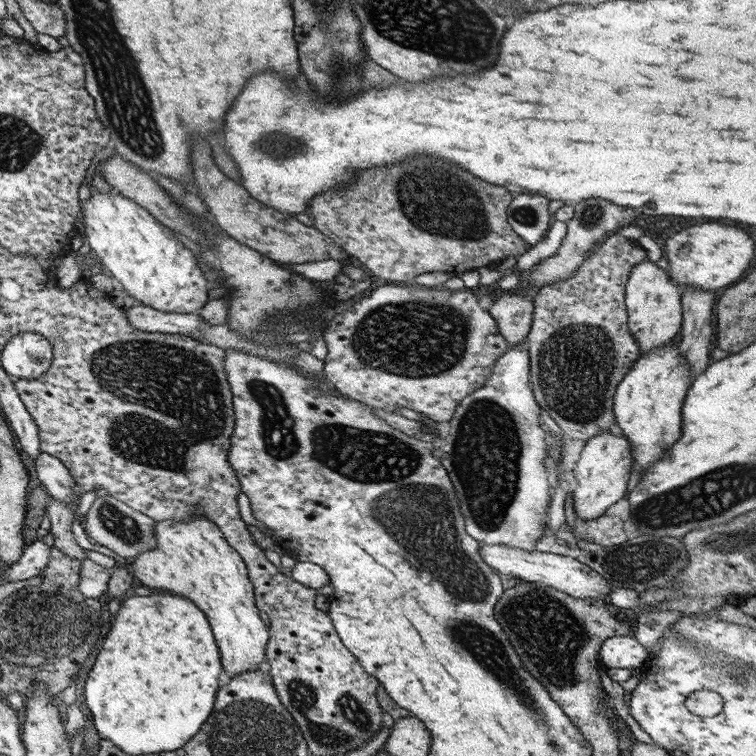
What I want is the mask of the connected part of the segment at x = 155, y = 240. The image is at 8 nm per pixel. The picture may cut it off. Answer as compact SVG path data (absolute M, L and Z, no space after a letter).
M94 188L90 198L81 201L79 216L85 224L85 236L102 263L113 276L113 280L137 302L146 307L164 313L198 313L207 304L208 286L202 272L197 267L197 260L168 226L158 222L148 210L144 210L134 200L122 196L118 190L100 193Z

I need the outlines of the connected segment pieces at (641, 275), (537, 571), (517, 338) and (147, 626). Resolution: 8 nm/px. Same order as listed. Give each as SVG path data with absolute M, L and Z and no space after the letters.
M647 258L636 263L629 273L625 288L625 306L628 313L628 329L636 337L640 354L666 345L678 339L682 326L681 289L672 281L669 272Z
M480 544L480 556L482 560L497 571L501 577L515 577L518 581L524 580L530 583L543 583L552 586L574 597L586 597L590 600L602 599L612 593L612 584L592 570L588 565L574 560L571 556L564 556L550 552L526 551L508 544Z
M495 295L492 307L488 311L494 318L505 338L507 346L518 346L527 340L533 321L533 302L523 295Z
M152 593L148 596L132 596L124 599L115 616L112 619L112 630L108 632L106 640L103 640L102 648L96 656L96 662L92 666L92 672L86 678L84 686L84 698L86 698L86 706L90 709L93 716L93 726L98 730L101 739L108 740L114 747L119 748L126 755L142 755L151 753L160 753L167 751L176 751L184 747L202 728L204 722L208 720L208 716L214 710L214 700L218 692L218 678L222 674L223 666L220 664L220 649L216 644L211 626L209 625L206 614L192 602L192 600L178 596L178 594L156 594Z

